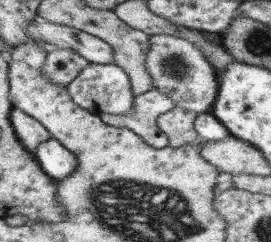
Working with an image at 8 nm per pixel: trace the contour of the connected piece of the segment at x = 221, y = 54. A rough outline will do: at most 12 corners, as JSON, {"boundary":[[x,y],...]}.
{"boundary":[[175,24],[174,36],[189,40],[215,69],[218,84],[234,61],[220,42],[207,40],[199,30]]}

